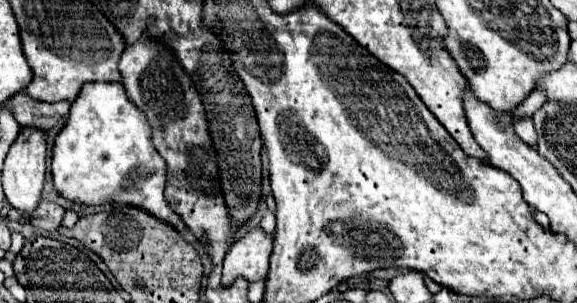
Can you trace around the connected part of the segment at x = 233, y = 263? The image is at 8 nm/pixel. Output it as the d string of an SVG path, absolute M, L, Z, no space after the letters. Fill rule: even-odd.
M258 226L246 232L246 236L236 240L226 254L222 284L230 286L238 276L244 276L248 282L266 278L270 254L272 254L272 236L264 232L264 228Z

